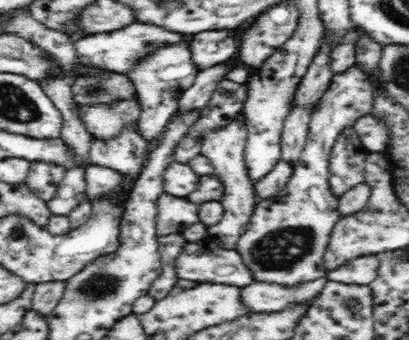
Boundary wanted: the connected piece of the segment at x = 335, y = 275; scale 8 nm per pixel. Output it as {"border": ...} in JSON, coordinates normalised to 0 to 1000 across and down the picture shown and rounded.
{"border":[[[919,750],[885,753],[851,765],[822,791],[800,797],[795,815],[839,835],[900,838],[917,824],[927,774]]]}

